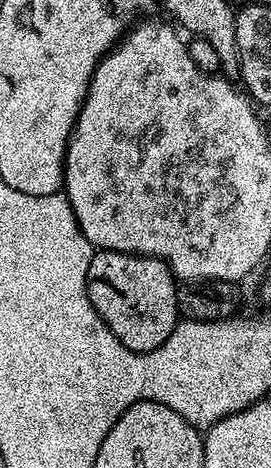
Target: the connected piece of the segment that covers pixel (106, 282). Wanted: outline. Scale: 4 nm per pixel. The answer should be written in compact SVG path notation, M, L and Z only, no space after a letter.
M94 250L87 269L87 293L91 305L103 317L107 329L132 351L159 349L177 328L179 283L162 259L150 255L128 255L118 251Z

